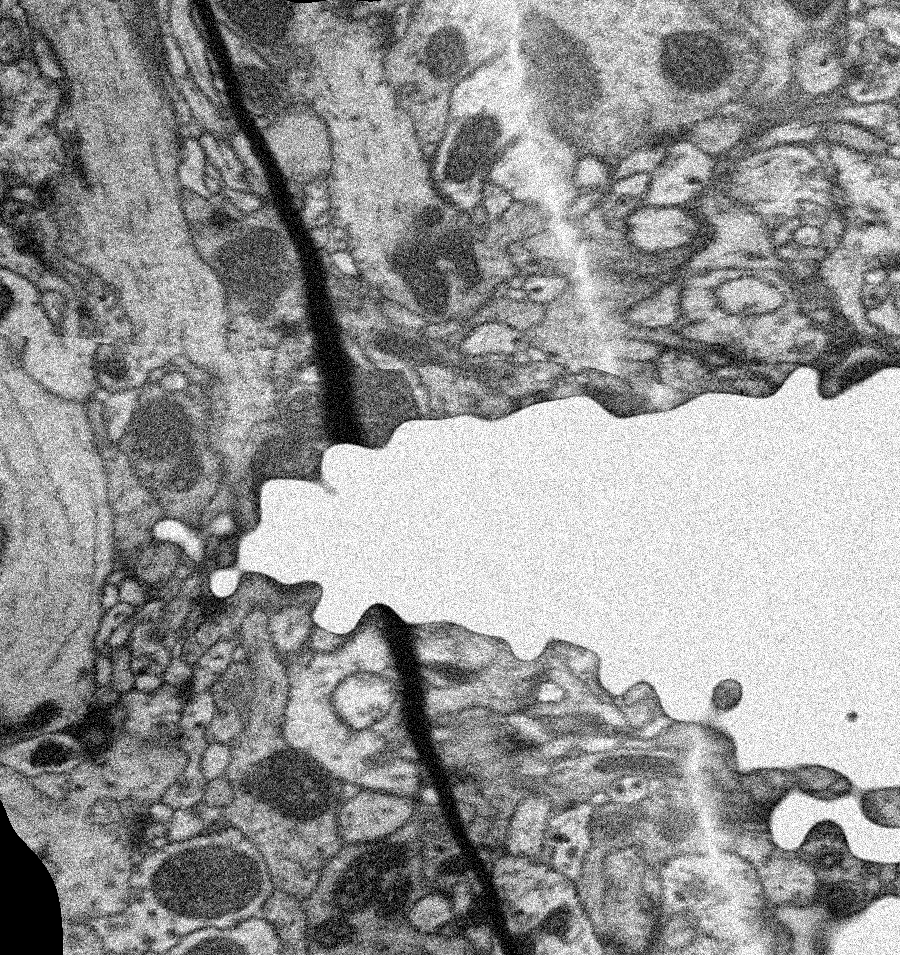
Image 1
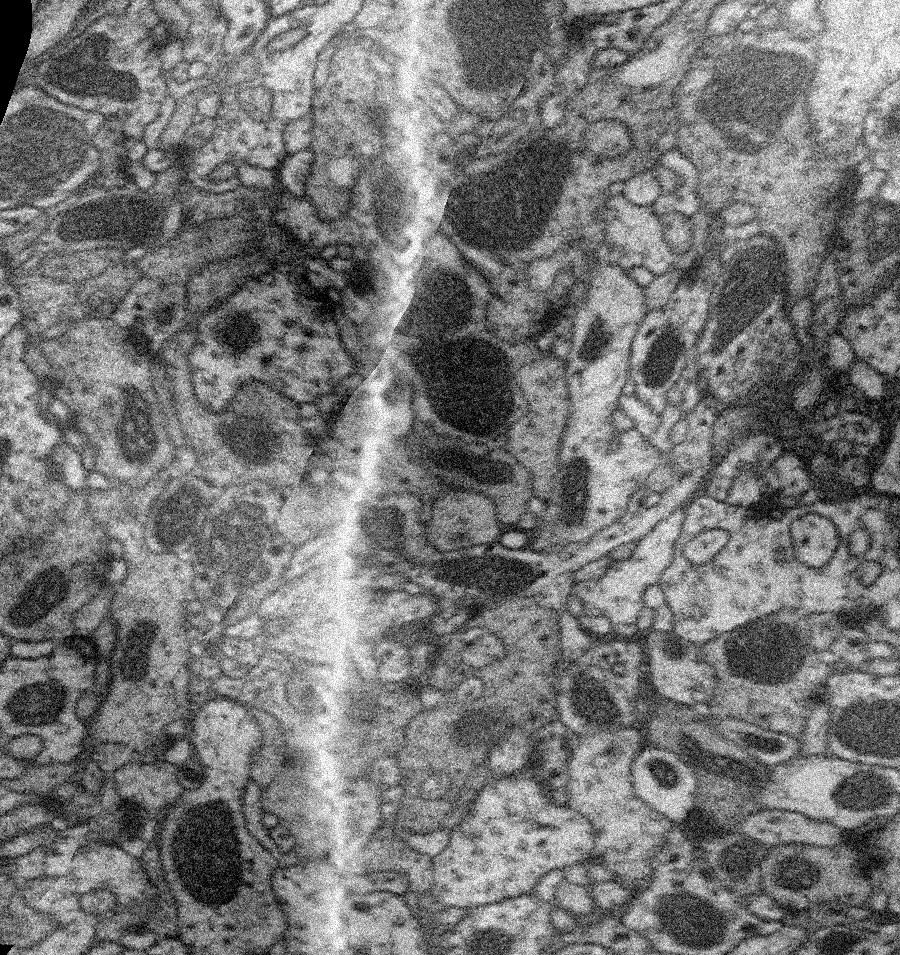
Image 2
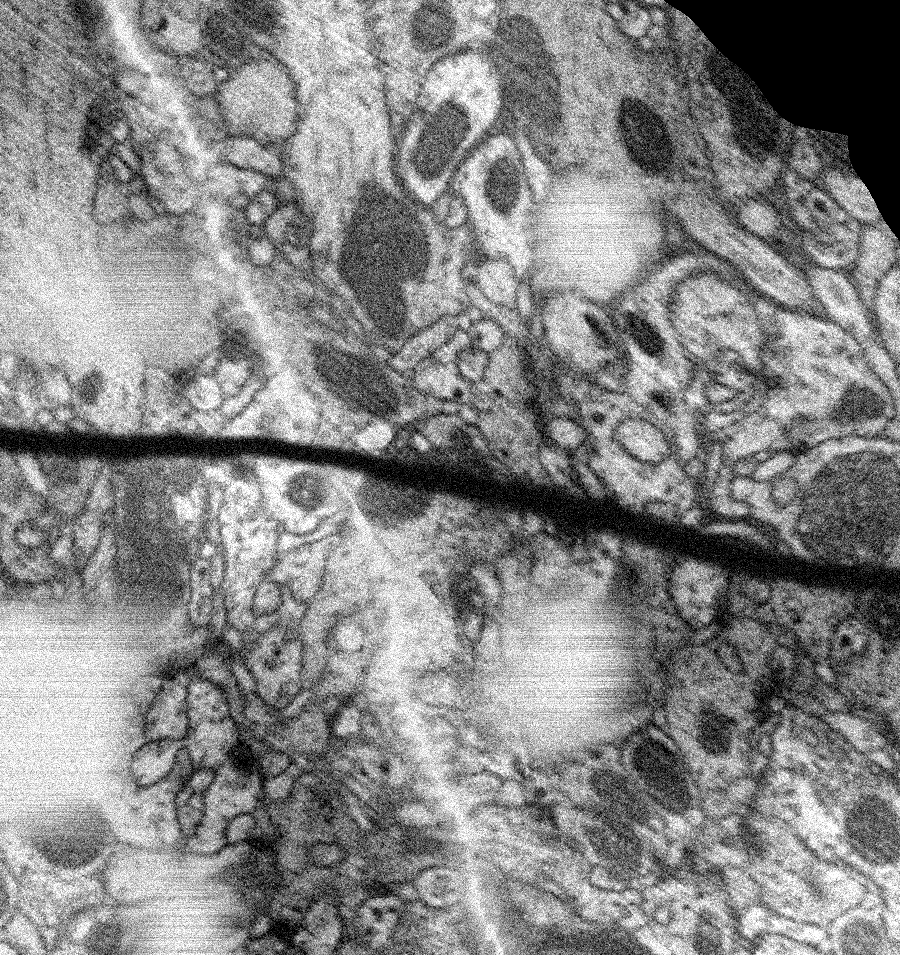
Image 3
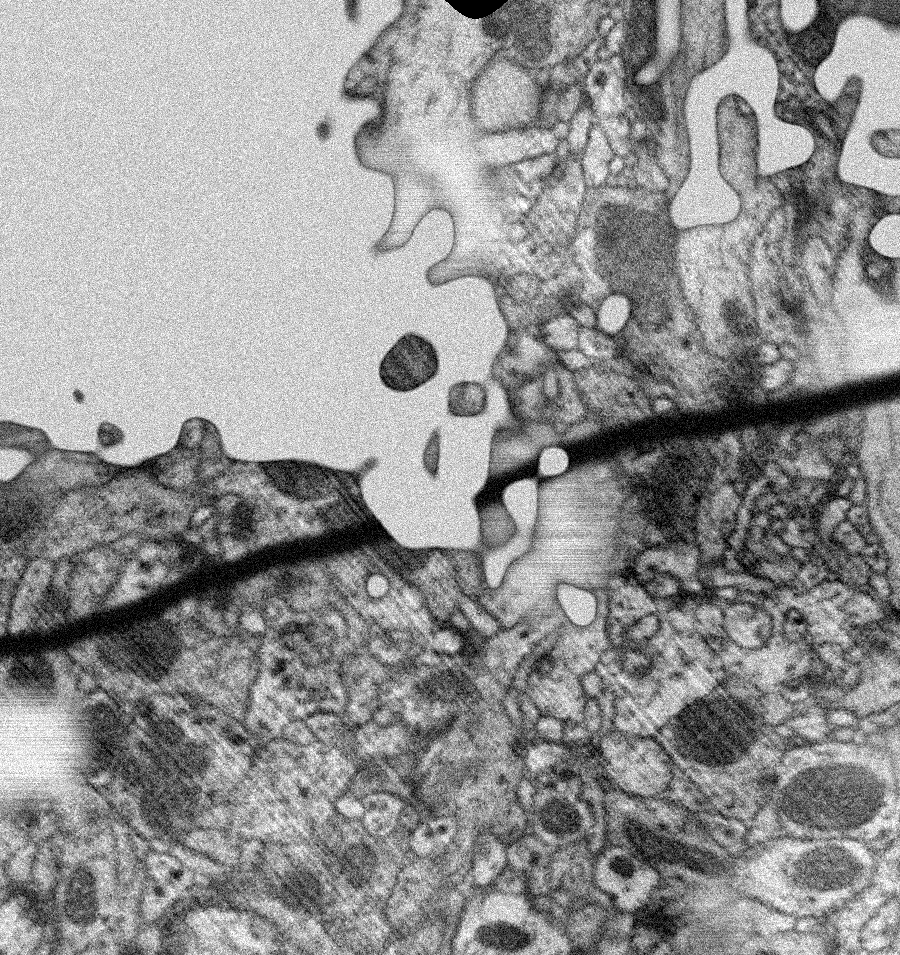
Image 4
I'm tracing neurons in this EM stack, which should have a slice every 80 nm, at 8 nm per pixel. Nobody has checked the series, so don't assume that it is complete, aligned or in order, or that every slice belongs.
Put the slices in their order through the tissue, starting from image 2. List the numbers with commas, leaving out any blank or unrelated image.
2, 4, 3, 1

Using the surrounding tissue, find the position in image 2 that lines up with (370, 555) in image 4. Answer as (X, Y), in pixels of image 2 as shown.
(459, 462)

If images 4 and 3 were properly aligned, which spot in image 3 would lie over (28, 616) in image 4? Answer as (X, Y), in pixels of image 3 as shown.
(711, 593)

